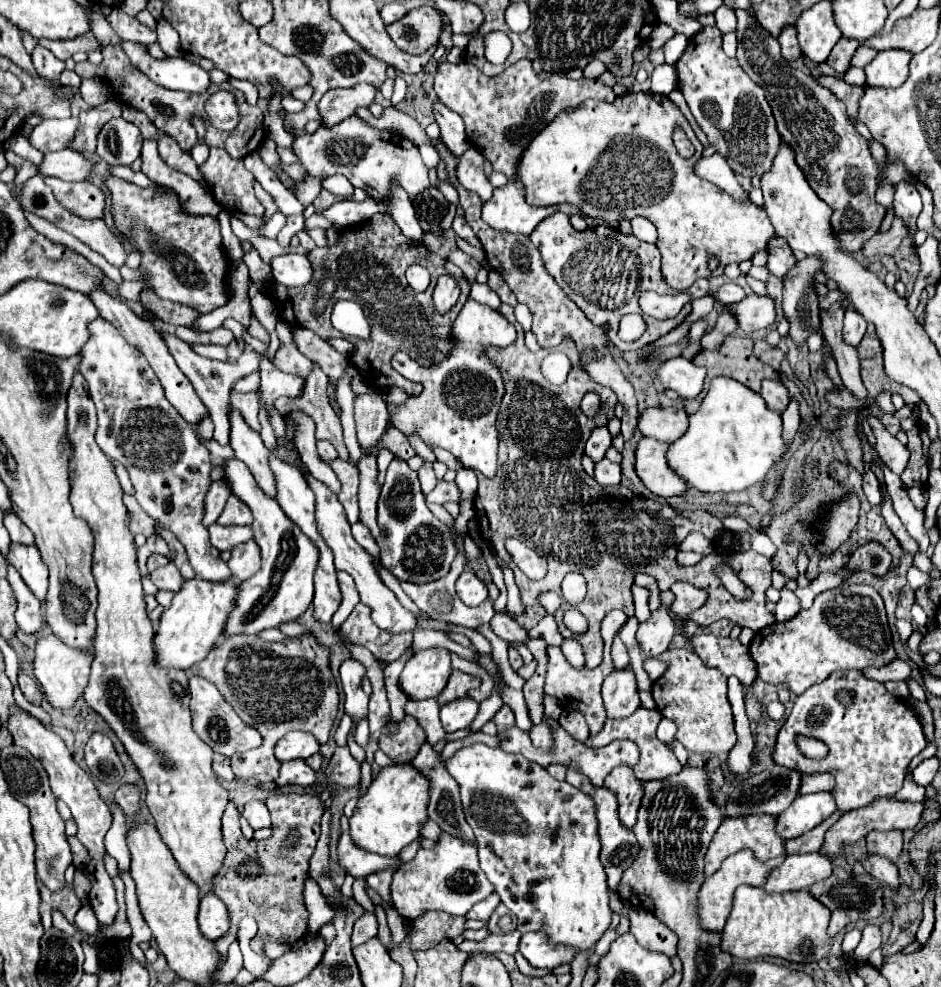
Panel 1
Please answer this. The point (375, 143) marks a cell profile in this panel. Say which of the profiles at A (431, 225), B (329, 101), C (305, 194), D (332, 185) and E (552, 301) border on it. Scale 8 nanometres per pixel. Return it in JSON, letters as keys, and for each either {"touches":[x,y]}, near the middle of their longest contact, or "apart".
{"A":{"touches":[420,192]},"B":{"touches":[342,120]},"C":{"touches":[314,176]},"D":{"touches":[342,175]},"E":{"touches":[387,129]}}

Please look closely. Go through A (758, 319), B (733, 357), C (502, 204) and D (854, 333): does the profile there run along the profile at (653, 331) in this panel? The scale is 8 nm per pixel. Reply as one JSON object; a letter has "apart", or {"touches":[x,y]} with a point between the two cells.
{"A":"apart","B":"apart","C":{"touches":[541,221]},"D":"apart"}

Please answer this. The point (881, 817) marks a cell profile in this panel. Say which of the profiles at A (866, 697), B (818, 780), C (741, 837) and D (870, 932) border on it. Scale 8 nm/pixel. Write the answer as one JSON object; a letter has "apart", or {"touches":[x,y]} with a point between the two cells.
{"A":{"touches":[870,802]},"B":"apart","C":"apart","D":"apart"}

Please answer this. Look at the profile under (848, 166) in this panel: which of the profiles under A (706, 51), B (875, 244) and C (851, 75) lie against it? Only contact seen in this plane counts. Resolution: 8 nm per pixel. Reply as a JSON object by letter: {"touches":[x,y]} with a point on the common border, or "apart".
{"A":{"touches":[763,92]},"B":{"touches":[866,240]},"C":"apart"}

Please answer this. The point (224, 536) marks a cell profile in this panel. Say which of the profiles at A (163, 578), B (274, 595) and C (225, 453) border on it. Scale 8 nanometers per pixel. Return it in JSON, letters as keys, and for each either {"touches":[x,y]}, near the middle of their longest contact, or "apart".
{"A":"apart","B":{"touches":[252,531]},"C":"apart"}

